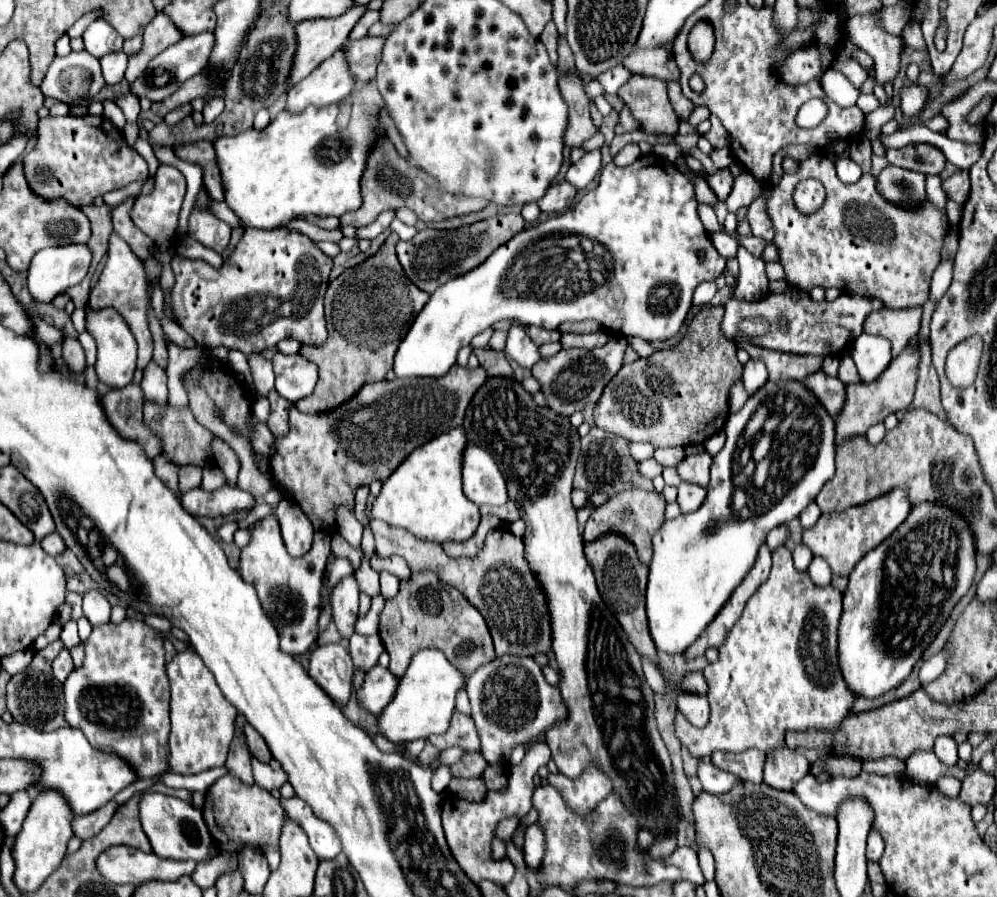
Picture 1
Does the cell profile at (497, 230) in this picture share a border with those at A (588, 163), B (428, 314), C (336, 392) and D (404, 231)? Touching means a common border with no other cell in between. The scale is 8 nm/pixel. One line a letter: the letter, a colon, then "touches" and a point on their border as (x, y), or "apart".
A: apart
B: touches (481, 262)
C: touches (405, 272)
D: touches (408, 240)

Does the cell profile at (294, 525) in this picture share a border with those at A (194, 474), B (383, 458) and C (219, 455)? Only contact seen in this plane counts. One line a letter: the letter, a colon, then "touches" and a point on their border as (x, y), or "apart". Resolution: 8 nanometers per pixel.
A: apart
B: touches (301, 511)
C: apart

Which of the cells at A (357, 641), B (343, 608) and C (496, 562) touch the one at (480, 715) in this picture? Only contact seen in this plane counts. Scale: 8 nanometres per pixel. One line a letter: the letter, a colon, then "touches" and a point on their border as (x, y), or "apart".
A: apart
B: apart
C: touches (515, 656)

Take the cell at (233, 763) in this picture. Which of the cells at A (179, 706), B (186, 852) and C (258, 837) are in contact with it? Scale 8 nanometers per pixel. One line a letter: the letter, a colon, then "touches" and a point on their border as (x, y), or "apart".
A: touches (229, 747)
B: apart
C: touches (240, 779)

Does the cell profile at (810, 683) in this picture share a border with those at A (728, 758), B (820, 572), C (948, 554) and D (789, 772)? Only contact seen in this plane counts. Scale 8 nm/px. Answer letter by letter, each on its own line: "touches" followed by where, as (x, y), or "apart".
A: touches (738, 752)
B: touches (815, 582)
C: touches (837, 650)
D: touches (774, 747)

